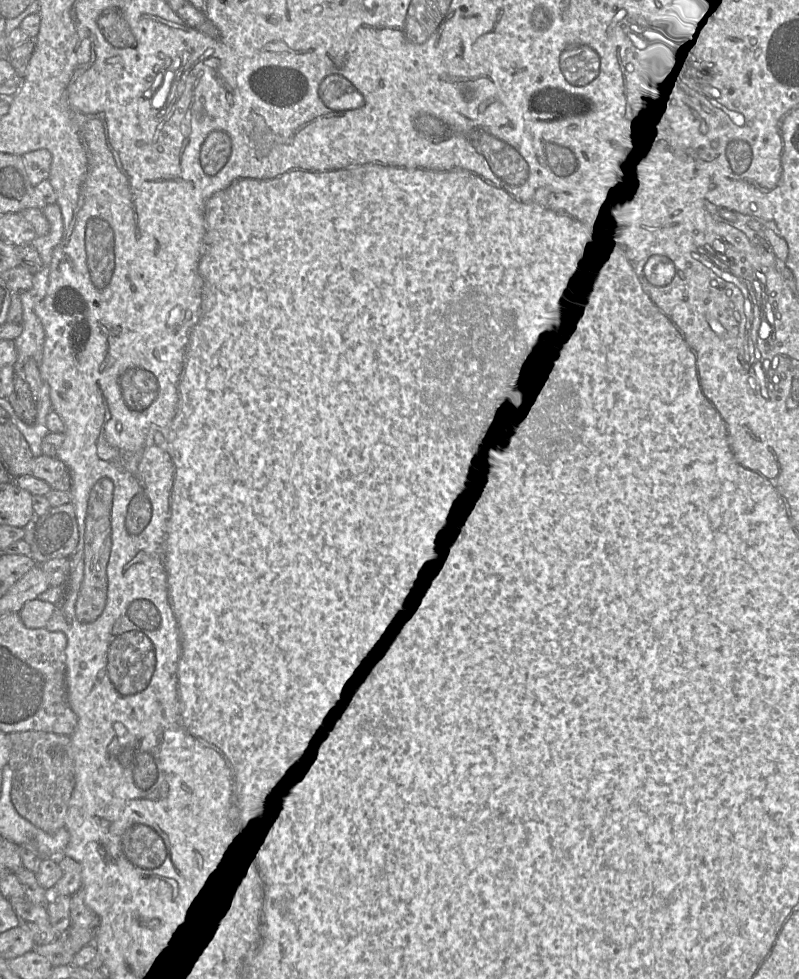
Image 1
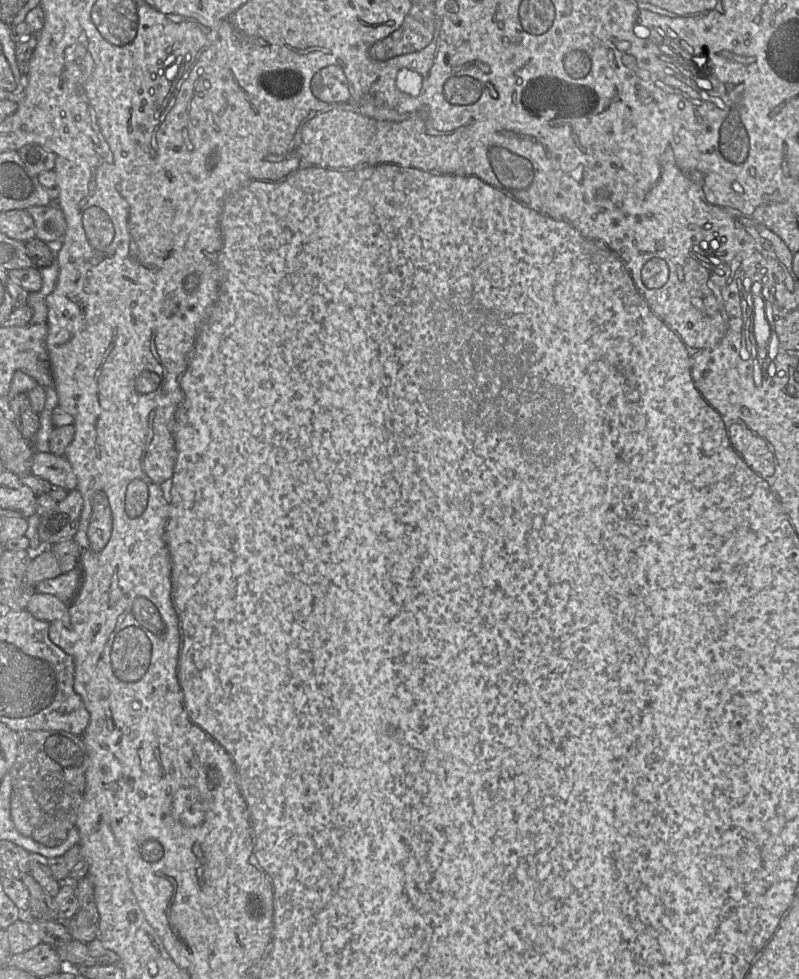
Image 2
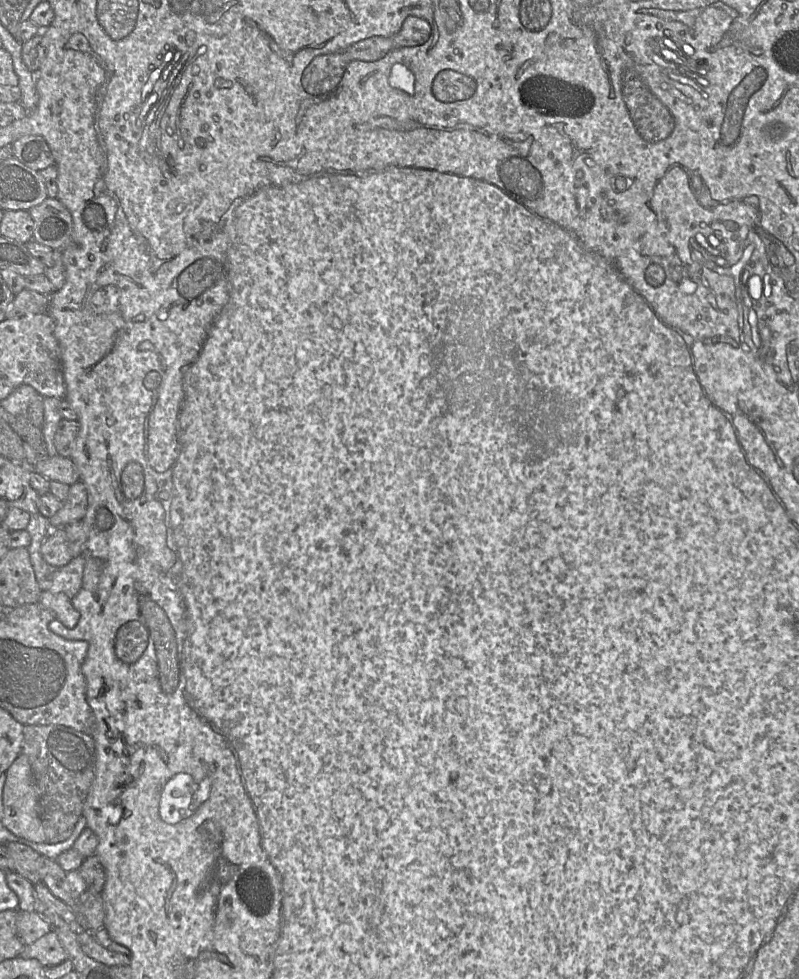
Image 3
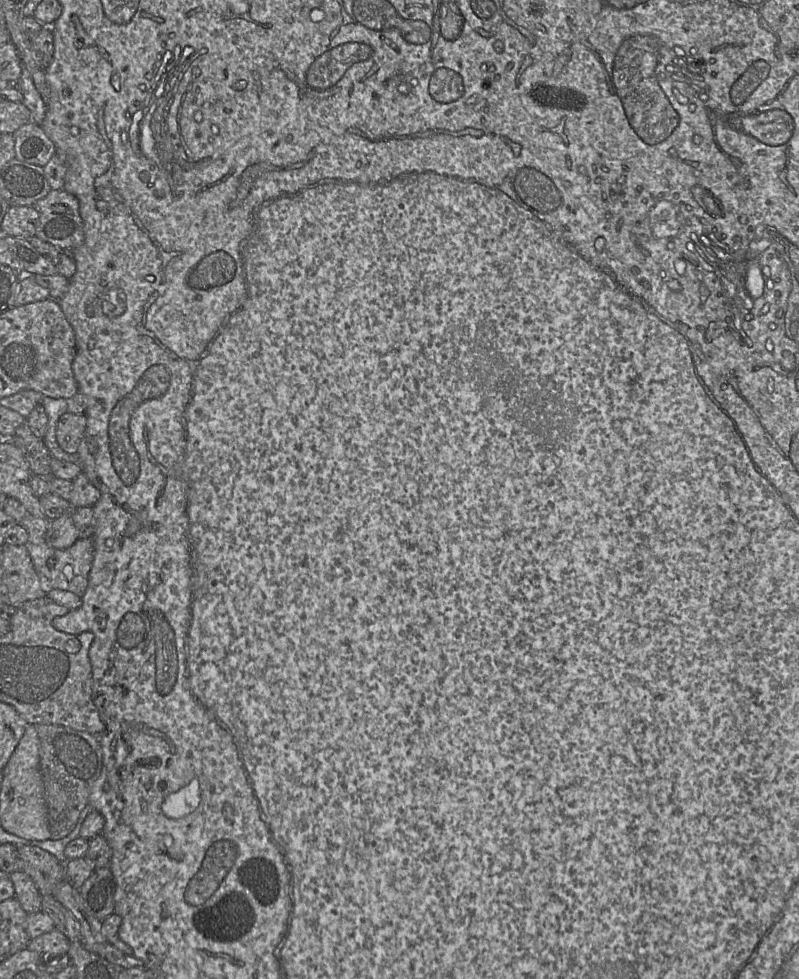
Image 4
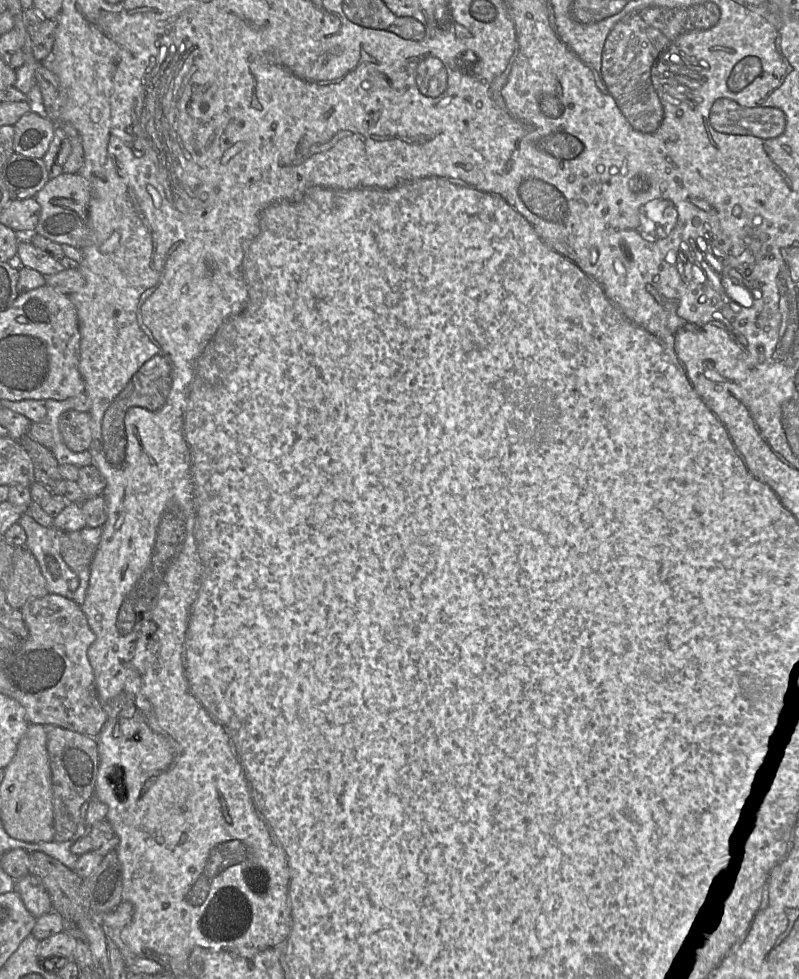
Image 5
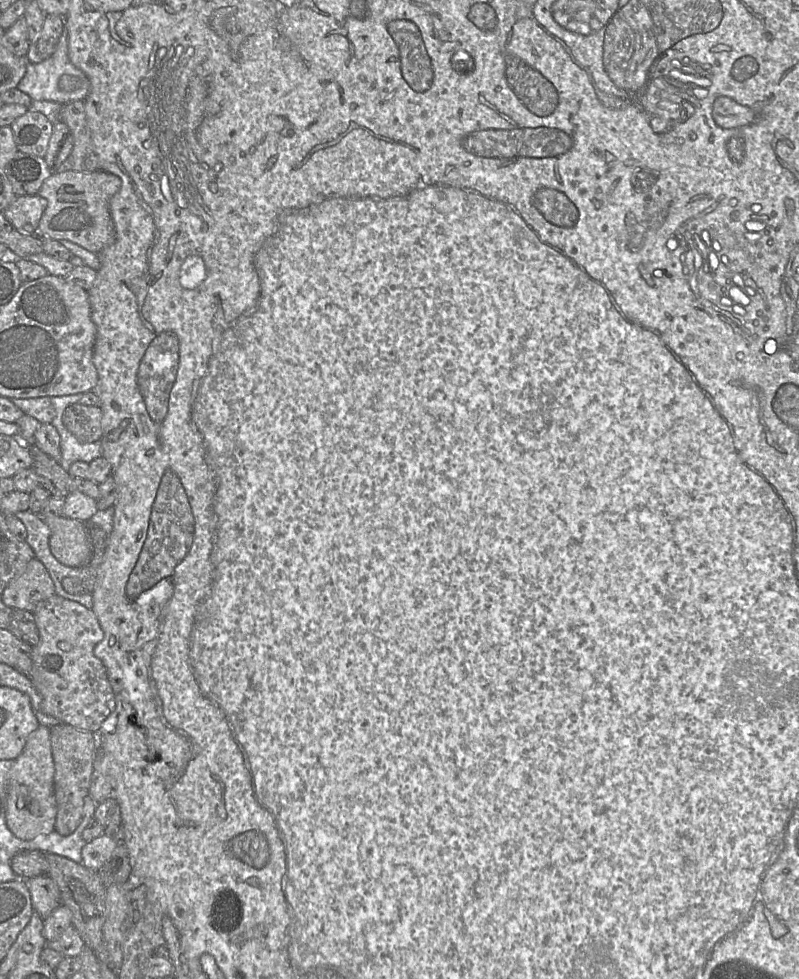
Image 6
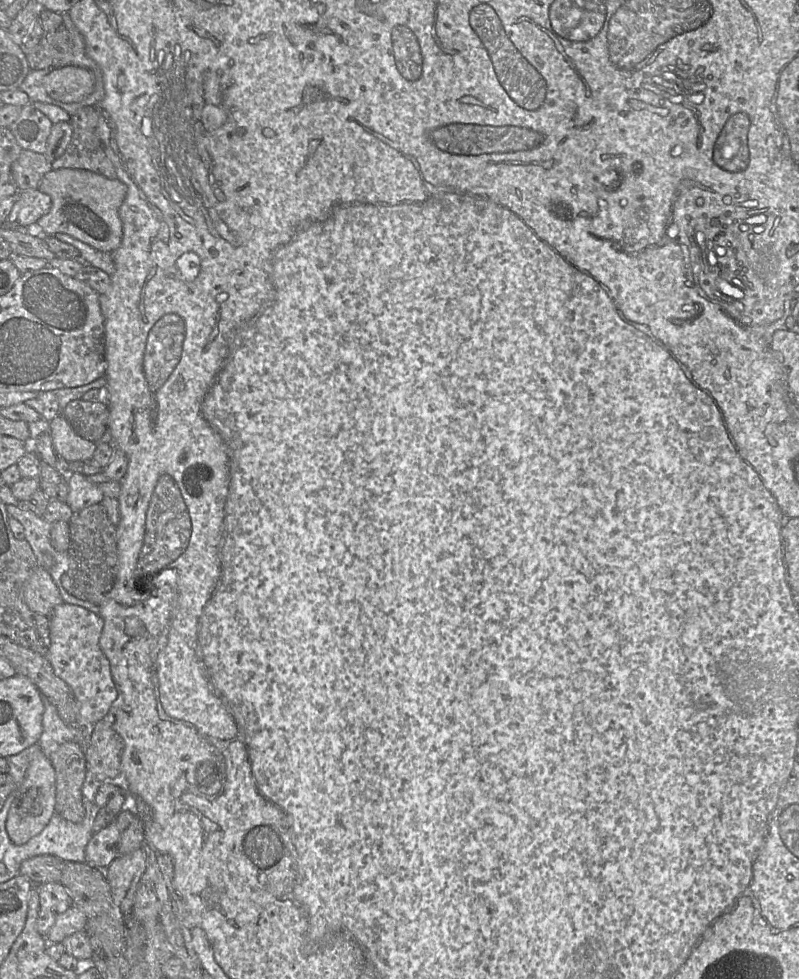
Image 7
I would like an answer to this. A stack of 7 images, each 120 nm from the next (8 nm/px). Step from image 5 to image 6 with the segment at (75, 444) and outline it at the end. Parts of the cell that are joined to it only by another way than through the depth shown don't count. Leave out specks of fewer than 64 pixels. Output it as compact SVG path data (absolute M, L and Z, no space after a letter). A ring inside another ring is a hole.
M75 403L63 413L65 427L82 443L99 441L102 436L100 406Z

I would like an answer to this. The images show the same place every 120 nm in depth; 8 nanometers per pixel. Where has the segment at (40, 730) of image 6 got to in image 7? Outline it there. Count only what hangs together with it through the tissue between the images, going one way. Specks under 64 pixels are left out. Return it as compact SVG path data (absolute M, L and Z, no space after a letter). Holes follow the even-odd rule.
M40 750L35 753L31 760L24 781L17 788L17 796L8 812L6 830L11 842L15 845L22 845L38 835L47 826L55 813L55 805L55 769L51 760Z

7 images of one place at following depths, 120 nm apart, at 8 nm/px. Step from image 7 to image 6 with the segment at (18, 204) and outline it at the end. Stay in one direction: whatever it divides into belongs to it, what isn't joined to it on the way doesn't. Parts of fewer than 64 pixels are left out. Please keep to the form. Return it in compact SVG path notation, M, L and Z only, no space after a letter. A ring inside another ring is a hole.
M39 195L17 196L5 210L5 218L14 229L25 234L36 234L48 201Z

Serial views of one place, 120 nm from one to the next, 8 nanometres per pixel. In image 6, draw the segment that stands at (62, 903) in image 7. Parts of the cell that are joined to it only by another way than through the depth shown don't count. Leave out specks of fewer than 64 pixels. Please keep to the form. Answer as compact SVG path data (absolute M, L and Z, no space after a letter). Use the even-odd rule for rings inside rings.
M48 875L23 880L27 882L34 911L38 912L43 920L46 919L61 904L57 884Z

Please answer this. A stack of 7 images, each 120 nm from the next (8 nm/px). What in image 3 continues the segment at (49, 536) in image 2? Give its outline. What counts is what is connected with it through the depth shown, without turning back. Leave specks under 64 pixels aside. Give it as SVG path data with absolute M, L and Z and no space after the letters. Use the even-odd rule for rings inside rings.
M83 482L70 485L69 493L62 507L48 518L51 528L63 528L67 524L82 520L88 508L88 493Z

